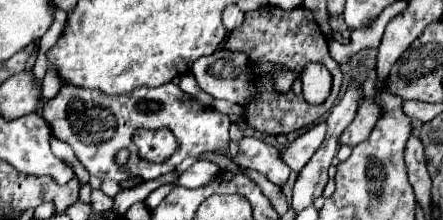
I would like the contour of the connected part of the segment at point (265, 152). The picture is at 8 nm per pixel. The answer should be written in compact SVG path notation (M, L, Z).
M243 137L239 143L239 153L235 155L235 161L243 167L255 169L261 175L269 177L271 183L283 187L291 169L287 163L283 163L279 149L273 145L267 145L265 141L259 141L255 137Z

